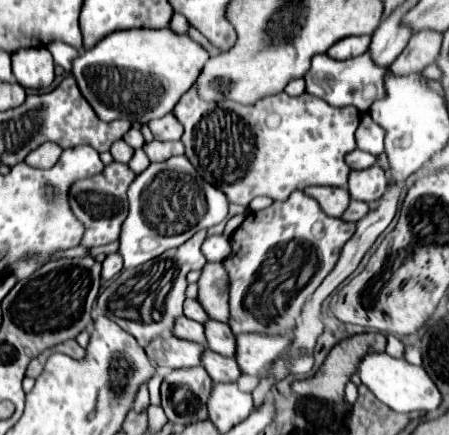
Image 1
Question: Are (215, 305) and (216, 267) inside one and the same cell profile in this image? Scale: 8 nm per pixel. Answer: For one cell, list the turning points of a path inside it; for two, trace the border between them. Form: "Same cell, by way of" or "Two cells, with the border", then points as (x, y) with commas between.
Same cell, by way of (206, 290)

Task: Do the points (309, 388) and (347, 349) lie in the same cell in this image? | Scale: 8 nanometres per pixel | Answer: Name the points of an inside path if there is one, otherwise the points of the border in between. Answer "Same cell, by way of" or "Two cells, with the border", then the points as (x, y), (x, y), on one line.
Same cell, by way of (331, 374)

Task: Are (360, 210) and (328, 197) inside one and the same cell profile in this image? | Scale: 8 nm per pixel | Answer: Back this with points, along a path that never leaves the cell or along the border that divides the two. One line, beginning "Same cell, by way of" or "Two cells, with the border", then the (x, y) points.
Two cells, with the border (342, 219), (344, 212), (346, 212), (346, 210), (349, 208), (351, 199)

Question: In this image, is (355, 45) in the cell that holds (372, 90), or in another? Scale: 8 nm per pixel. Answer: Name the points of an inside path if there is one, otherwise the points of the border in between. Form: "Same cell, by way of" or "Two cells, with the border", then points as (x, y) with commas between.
Two cells, with the border (326, 53), (334, 60), (344, 61), (354, 59), (356, 56), (361, 56), (368, 51)

